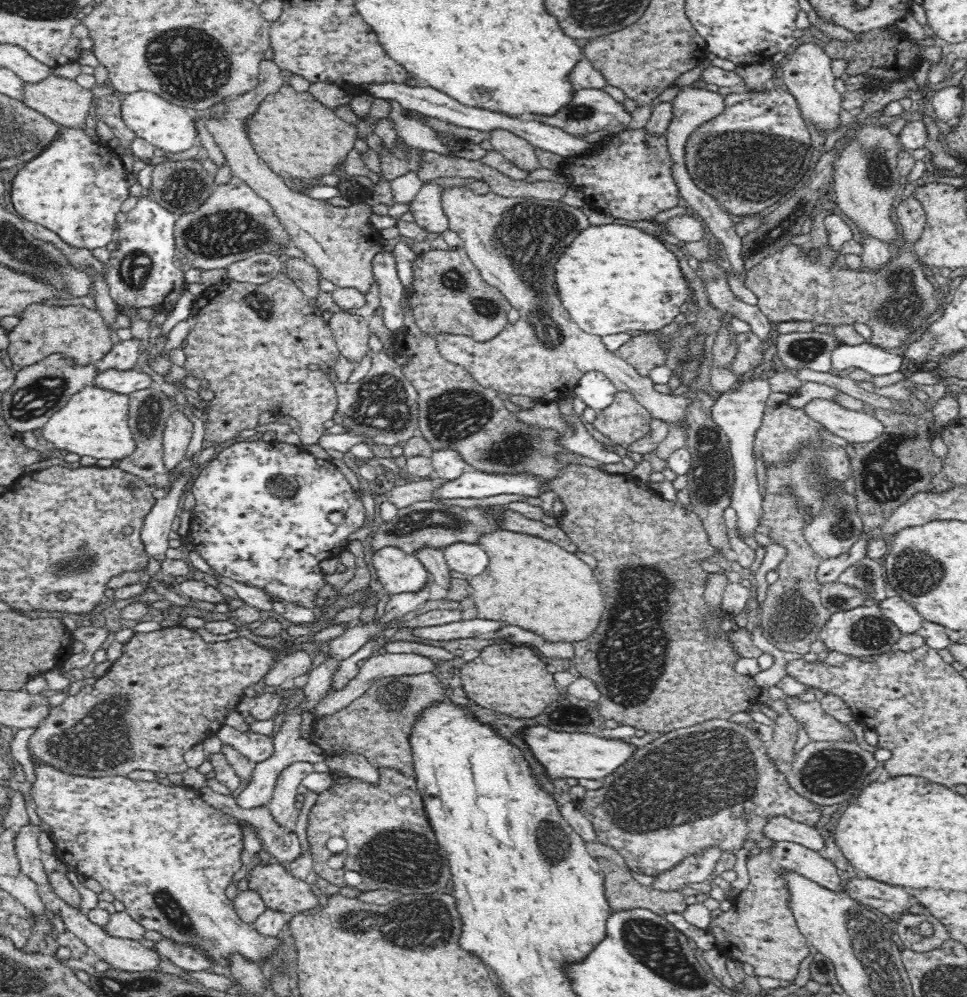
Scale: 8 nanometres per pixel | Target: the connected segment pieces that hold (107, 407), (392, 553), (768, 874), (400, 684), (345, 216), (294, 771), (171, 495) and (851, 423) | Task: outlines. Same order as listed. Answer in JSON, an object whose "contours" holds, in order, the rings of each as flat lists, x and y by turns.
{"contours":[[[85,386,80,392,71,396,58,412,55,412,42,427,42,438,54,444,56,453,68,450,80,456,92,458,108,458,120,460,130,456,136,450,136,441,129,424,129,398,120,394,94,386]],[[384,546,372,556,378,575,378,588,389,594,416,592,428,582,428,571,414,555,395,546]],[[778,842,770,848,756,850,743,857,749,870,749,883,733,898,732,906,722,911,718,917,711,919,708,931,716,939,715,946,720,954,740,963,748,963,754,967,756,976,770,976,781,981,793,981,798,974,801,962,810,954,810,944,796,925,796,917,790,909,790,893,788,883,784,879,784,872,795,872,816,882,828,890,840,891,842,880,838,869,830,859,823,858,818,852,792,842]],[[430,672,426,674,414,674,412,676,388,676,374,682,374,685,357,700,352,701,343,710,335,714,317,719,316,727,320,730,320,742,318,747,326,756,348,753,364,756,376,767,395,768,402,774,415,778,413,767,413,753,410,745,410,734,415,722,419,720,421,713,431,705,446,698,446,688,442,682]],[[264,60,259,64,259,83,256,88,252,88,250,92,240,96,228,97,225,102,225,113,218,117,210,117,204,122,208,132,213,136,216,144,225,154,225,158,231,168,233,176,240,177,248,186,255,190,255,194,260,198,264,198,271,205,276,217,279,218,281,224,285,227,288,235,291,237,292,246,298,247,306,254,306,263,314,266,320,273,321,277,327,281,333,282,336,287,354,288,366,295,370,292,370,286,375,283,373,274,373,261,378,253,382,253,383,238,381,233,376,230,369,222,372,216,372,208,364,202,353,202,348,208,331,206,327,200,309,198,305,194,300,194,296,190,290,189,285,183,284,178,278,176,260,155,256,153,256,149,252,147,252,141,248,137,248,127,246,120,256,111,260,102,269,94,278,92,287,83,286,73,273,61]],[[294,762,286,770,280,772,272,798,267,805,274,821,280,827,292,828,297,814,294,804,296,804,298,786,300,786,303,778,314,772,312,766,312,763]],[[195,469,185,470,177,474,177,478,172,482,166,497,155,500,154,506,144,519,140,533,141,541,148,556,152,556,158,562,166,559,166,550,169,547,168,540,173,537,170,526,180,510,178,502,185,494,185,487,194,475]],[[816,399,802,406,804,412,816,419,822,427,847,442,872,442,884,432,884,425,868,411,842,407,833,400]]]}

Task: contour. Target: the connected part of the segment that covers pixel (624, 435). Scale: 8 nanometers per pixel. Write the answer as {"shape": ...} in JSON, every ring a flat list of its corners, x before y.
{"shape":[[617,391,610,406,596,412,597,417,591,423,600,434,610,438,614,444,626,449,635,464,639,464,642,454,632,452,628,446,650,434,651,414,629,392]]}

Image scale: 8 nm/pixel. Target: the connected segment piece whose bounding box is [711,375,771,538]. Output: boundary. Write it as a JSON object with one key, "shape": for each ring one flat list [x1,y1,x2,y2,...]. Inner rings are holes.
{"shape":[[755,376,754,378,742,378,739,380,741,386,738,390,730,390,720,395,711,406,711,415,716,425,718,425,730,440,730,453,732,453,732,463,734,463,734,486,732,486,732,504,730,506,736,510,738,536,754,536,756,528,760,526,762,516,762,496,758,491,755,458,753,455,753,442,756,431,763,421,763,413,766,408,766,400,770,396,770,383,766,376]]}

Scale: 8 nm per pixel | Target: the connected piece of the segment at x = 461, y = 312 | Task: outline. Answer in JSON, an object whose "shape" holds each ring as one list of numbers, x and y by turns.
{"shape":[[462,248,424,252,417,256,411,268,413,317,424,334,467,335,476,342,487,342,509,326,507,314,513,306,495,286,481,278]]}

